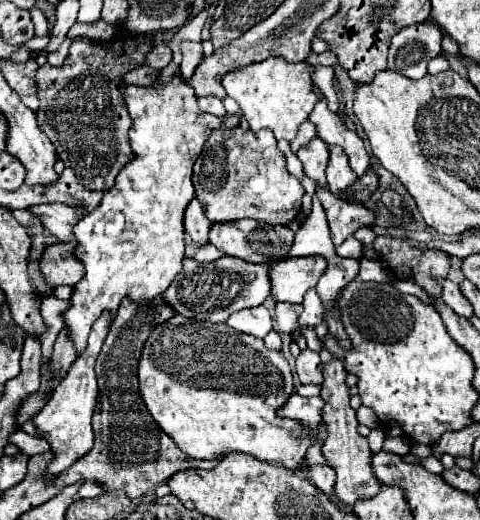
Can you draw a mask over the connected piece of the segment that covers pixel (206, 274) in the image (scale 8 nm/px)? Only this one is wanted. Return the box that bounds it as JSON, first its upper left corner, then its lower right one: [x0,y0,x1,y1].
[164,257,270,323]

